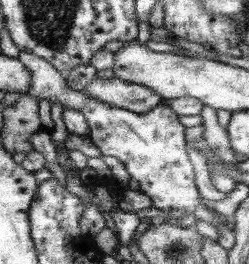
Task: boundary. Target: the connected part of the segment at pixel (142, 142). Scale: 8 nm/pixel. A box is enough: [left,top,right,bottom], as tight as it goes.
[19,52,216,225]

